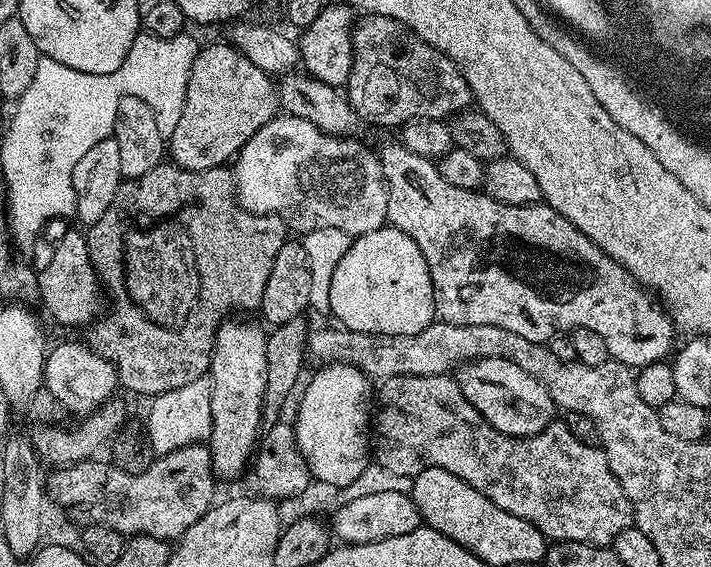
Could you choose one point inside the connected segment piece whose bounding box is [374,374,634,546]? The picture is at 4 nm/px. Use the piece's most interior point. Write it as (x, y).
(565, 488)

